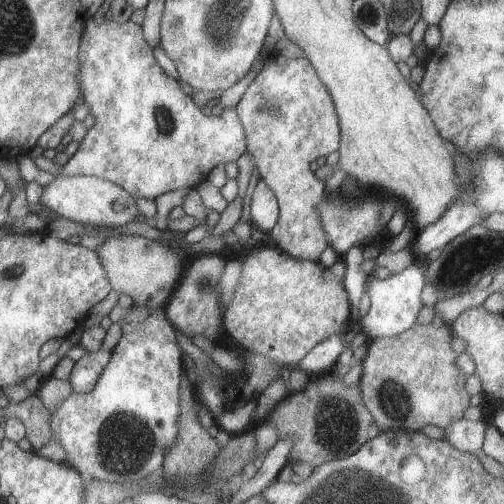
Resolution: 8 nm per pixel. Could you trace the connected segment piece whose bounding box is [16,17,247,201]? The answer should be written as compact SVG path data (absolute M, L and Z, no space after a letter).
M89 17L84 28L80 82L84 101L96 124L88 129L80 150L61 168L60 174L42 171L28 154L17 157L25 181L50 186L60 176L94 176L119 184L136 198L155 201L173 190L196 188L207 180L217 164L237 161L247 152L247 138L236 108L224 109L221 116L204 115L192 97L184 92L179 80L168 76L160 67L140 25L131 20L119 23L112 19L97 23L94 19Z

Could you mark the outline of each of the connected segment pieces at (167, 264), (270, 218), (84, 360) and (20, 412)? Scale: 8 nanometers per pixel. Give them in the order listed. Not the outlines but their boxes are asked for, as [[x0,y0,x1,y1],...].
[[96,235,187,308],[250,179,280,234],[71,349,111,394],[4,394,55,451]]

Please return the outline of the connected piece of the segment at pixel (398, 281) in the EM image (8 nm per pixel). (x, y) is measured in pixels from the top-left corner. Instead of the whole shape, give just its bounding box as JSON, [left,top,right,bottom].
[354,261,425,341]

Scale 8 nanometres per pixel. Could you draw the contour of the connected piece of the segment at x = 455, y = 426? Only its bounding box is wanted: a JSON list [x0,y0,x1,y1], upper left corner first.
[443,419,487,453]

